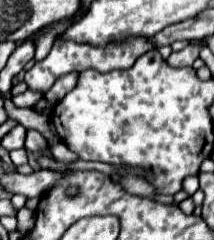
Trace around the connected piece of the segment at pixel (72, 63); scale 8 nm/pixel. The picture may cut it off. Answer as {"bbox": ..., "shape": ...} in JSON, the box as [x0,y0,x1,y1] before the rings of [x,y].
{"bbox":[26,37,154,93],"shape":[[[140,37],[132,39],[132,41],[120,41],[120,45],[108,45],[108,49],[100,49],[94,45],[80,45],[76,41],[56,39],[52,51],[42,61],[36,61],[36,65],[30,71],[26,71],[26,83],[30,89],[46,93],[60,75],[66,75],[70,71],[84,71],[84,69],[96,69],[102,73],[112,71],[112,69],[128,69],[136,63],[136,59],[140,55],[144,55],[150,49],[154,49],[150,39],[140,39]]]}

